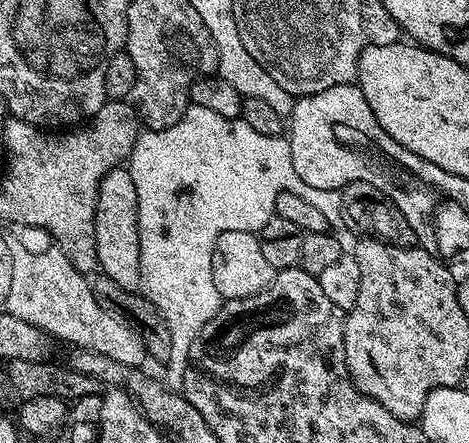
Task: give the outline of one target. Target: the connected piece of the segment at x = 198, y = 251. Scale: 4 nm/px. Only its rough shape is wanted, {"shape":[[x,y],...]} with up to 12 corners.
{"shape":[[192,104],[137,135],[139,291],[170,330],[167,383],[222,303],[214,242],[306,186],[283,135]]}

